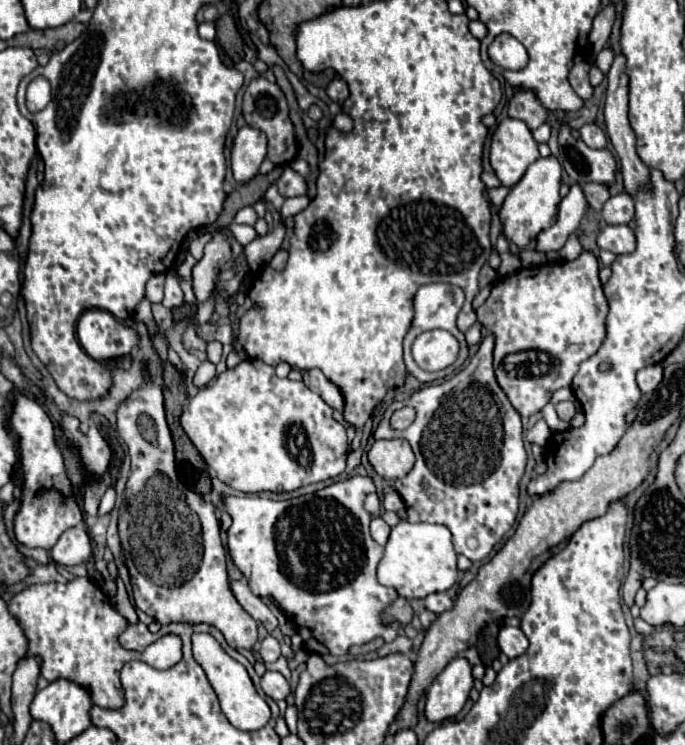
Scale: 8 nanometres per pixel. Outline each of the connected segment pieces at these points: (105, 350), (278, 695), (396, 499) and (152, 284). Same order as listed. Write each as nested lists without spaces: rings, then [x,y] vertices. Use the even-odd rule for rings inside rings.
[[[89,309],[81,315],[77,323],[77,337],[87,355],[97,361],[127,355],[137,345],[135,329],[119,323],[111,313],[101,309]]]
[[[267,671],[263,677],[261,677],[261,687],[263,691],[279,701],[279,699],[287,699],[291,695],[291,687],[287,683],[287,679],[281,675],[281,673],[275,673],[275,671]]]
[[[391,491],[391,493],[387,493],[385,495],[385,499],[383,499],[383,507],[387,509],[387,511],[401,511],[401,509],[405,509],[405,503],[403,503],[403,499],[395,493],[395,491]]]
[[[165,273],[153,275],[147,281],[147,299],[151,303],[161,303],[161,299],[163,299],[163,283],[165,283]]]

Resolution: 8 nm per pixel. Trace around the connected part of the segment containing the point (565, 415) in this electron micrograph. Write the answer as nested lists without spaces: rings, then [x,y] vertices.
[[[561,401],[561,403],[557,403],[555,405],[555,409],[557,409],[557,415],[559,415],[559,419],[561,421],[571,421],[573,419],[573,415],[575,415],[575,405],[571,403],[571,401]]]

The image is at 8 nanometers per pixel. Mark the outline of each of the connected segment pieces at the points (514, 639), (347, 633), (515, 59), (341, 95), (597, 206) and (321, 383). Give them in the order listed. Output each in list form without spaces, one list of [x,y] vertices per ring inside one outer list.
[[[503,627],[497,641],[499,641],[501,651],[503,651],[509,659],[515,659],[515,657],[523,655],[523,653],[527,651],[527,647],[529,647],[527,637],[525,637],[525,633],[523,633],[519,627]]]
[[[351,477],[337,481],[315,495],[299,497],[302,495],[300,488],[284,494],[260,492],[225,499],[225,509],[233,519],[233,525],[227,531],[227,547],[233,563],[247,577],[255,595],[271,597],[293,617],[307,651],[319,655],[345,655],[349,647],[365,645],[375,637],[383,637],[387,631],[381,625],[381,611],[397,599],[397,591],[377,583],[377,565],[383,557],[383,547],[371,539],[371,515],[363,507],[365,497],[373,491],[375,485],[371,477]]]
[[[503,33],[493,39],[489,45],[489,57],[493,63],[497,63],[503,69],[519,69],[527,63],[527,51],[525,47],[511,35]]]
[[[333,79],[329,85],[327,85],[327,95],[337,101],[337,103],[343,103],[347,97],[349,97],[349,89],[347,89],[347,83],[343,79]]]
[[[587,183],[583,187],[583,191],[587,195],[591,209],[595,209],[595,211],[601,211],[603,203],[609,199],[609,185],[605,185],[605,183]]]
[[[311,369],[311,371],[303,371],[303,383],[313,389],[315,393],[319,393],[333,409],[343,409],[343,397],[341,391],[329,381],[325,379],[325,375],[319,369]]]

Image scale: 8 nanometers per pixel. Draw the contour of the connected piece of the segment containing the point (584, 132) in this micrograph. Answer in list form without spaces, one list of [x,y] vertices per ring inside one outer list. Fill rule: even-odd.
[[[585,123],[579,129],[579,135],[581,135],[581,139],[591,149],[605,149],[607,147],[607,135],[605,135],[605,131],[599,125],[595,125],[595,123]]]

